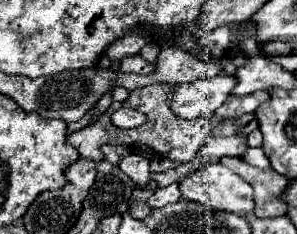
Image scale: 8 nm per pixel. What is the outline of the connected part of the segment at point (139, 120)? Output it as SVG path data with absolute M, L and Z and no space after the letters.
M120 108L112 114L114 126L140 126L146 122L146 116L132 110L132 108Z

